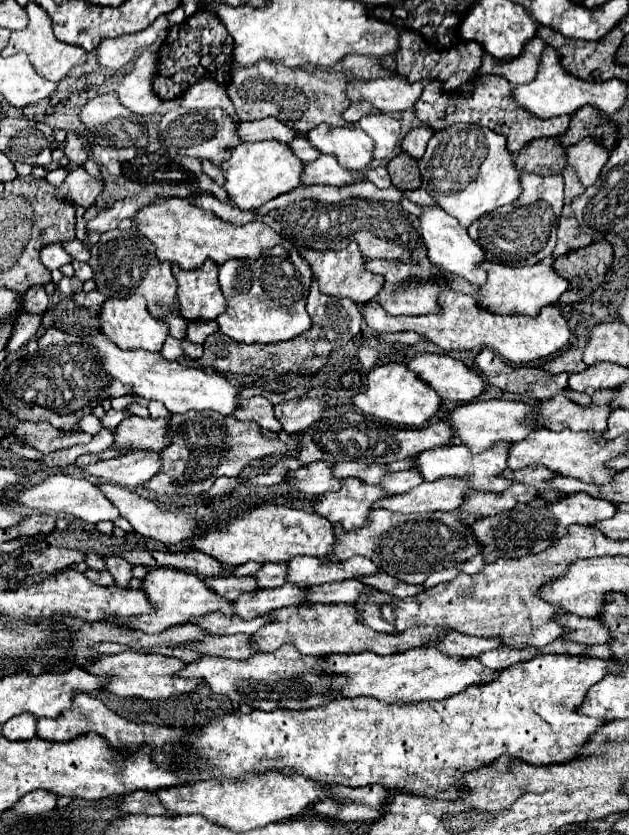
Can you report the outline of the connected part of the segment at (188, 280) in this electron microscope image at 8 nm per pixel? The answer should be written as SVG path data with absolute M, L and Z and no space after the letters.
M207 260L197 270L181 270L173 264L177 278L179 314L187 320L215 320L225 312L225 296L217 280L217 264Z

